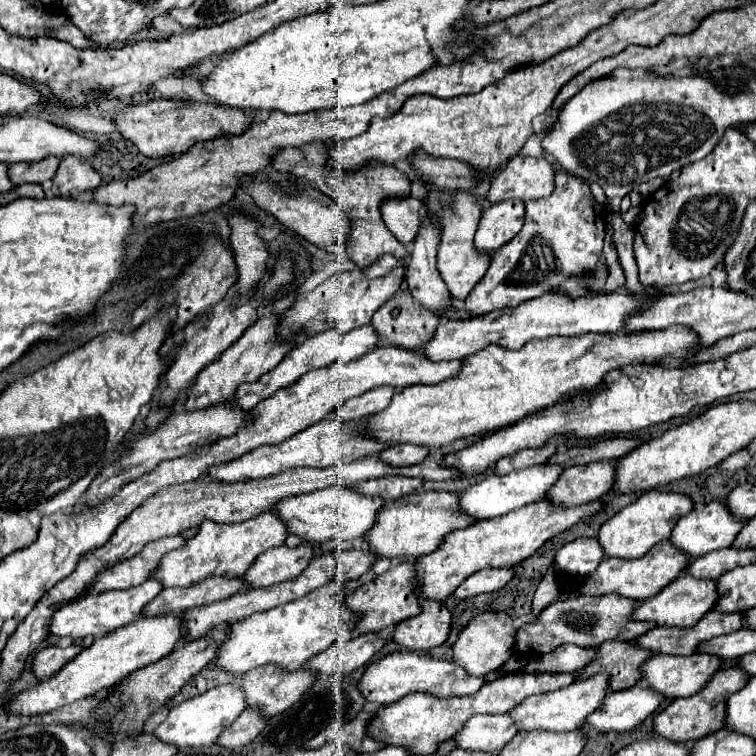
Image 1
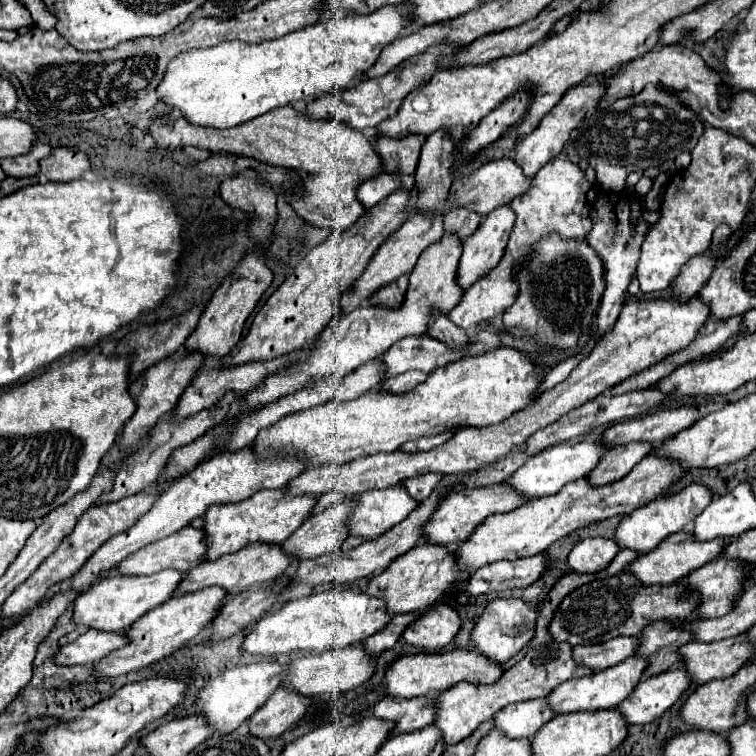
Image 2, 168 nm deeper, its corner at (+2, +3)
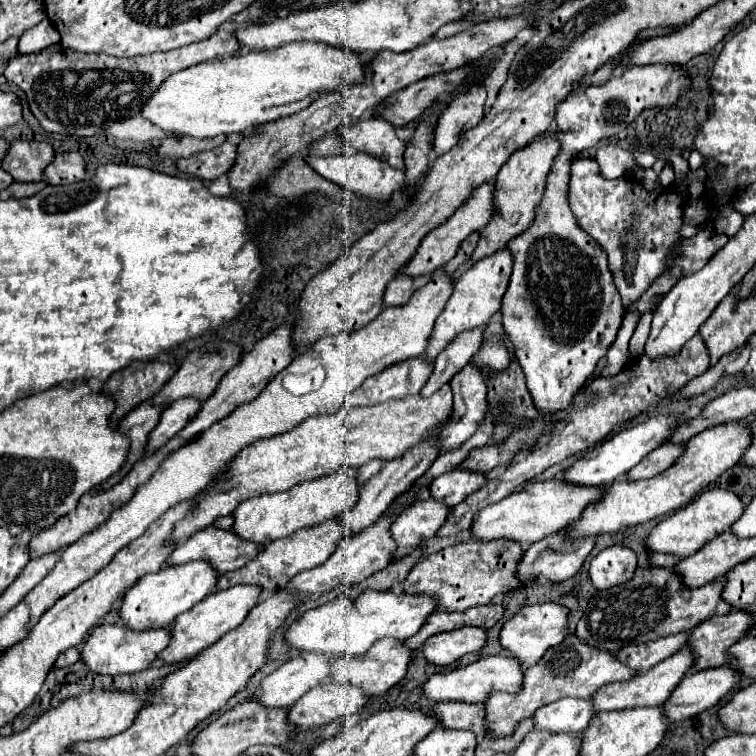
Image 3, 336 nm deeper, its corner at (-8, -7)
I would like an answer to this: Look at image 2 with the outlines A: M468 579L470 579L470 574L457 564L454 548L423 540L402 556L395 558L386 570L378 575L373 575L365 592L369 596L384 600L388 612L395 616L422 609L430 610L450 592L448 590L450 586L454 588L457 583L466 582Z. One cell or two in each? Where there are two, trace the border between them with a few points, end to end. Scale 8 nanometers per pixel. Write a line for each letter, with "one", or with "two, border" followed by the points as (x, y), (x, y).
A: one

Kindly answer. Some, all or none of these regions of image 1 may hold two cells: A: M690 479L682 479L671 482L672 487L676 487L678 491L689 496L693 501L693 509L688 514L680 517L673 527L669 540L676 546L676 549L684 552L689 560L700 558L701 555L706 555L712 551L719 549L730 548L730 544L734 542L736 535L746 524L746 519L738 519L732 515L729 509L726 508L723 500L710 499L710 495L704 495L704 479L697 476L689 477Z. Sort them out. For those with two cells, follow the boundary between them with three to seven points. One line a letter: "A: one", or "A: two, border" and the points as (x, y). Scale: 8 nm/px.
A: one

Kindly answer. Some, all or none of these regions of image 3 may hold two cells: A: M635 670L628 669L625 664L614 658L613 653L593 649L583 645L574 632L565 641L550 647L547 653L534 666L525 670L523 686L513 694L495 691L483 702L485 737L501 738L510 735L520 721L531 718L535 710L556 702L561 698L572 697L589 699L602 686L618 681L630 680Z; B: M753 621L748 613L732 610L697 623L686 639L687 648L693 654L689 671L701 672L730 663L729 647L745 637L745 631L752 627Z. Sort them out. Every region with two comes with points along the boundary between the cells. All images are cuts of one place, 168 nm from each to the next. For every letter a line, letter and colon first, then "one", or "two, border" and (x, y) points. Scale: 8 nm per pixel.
A: one
B: one

